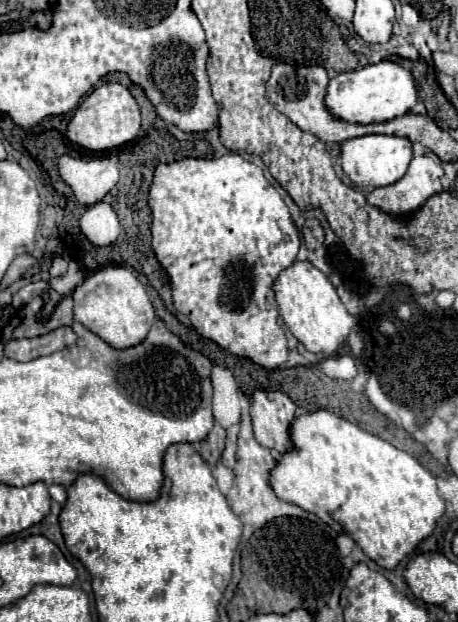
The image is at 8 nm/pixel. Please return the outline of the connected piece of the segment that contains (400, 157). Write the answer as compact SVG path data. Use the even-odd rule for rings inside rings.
M362 135L342 143L342 169L346 177L360 187L386 187L404 177L412 161L412 143L396 135Z

